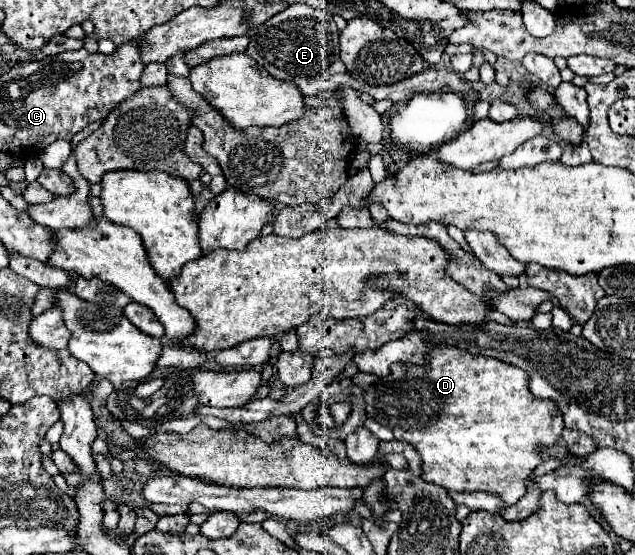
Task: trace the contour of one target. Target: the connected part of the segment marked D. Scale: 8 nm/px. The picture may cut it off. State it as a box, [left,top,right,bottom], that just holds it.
[365,346,565,504]

